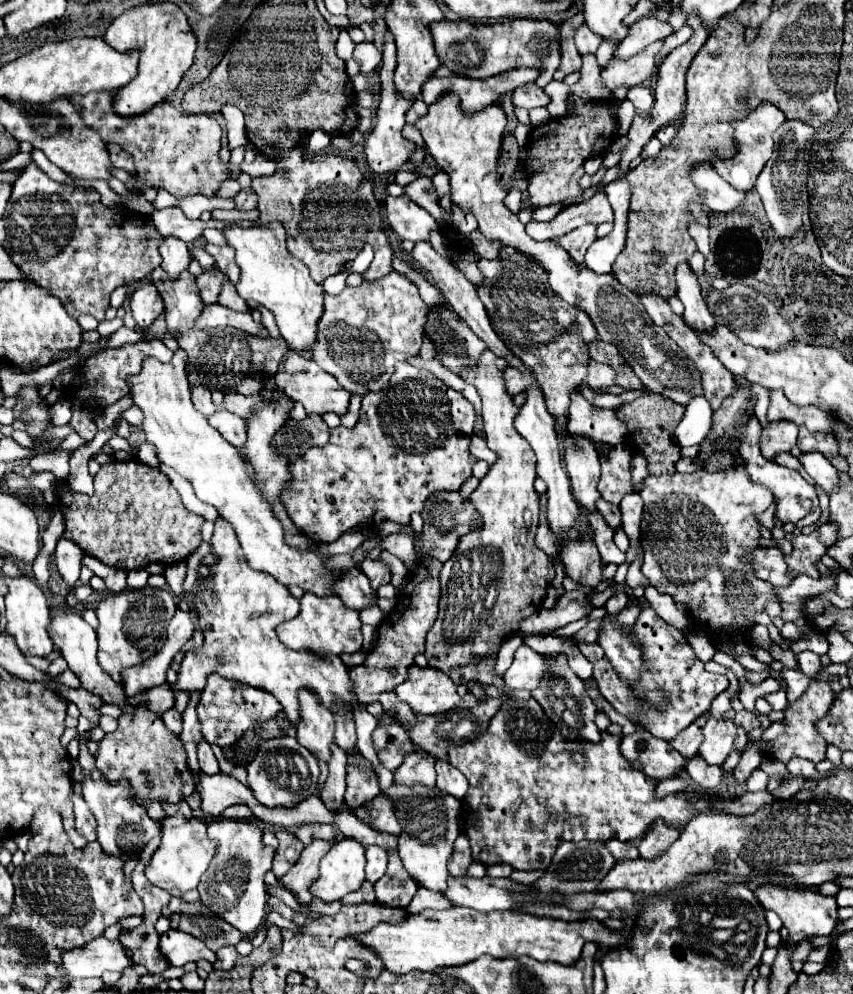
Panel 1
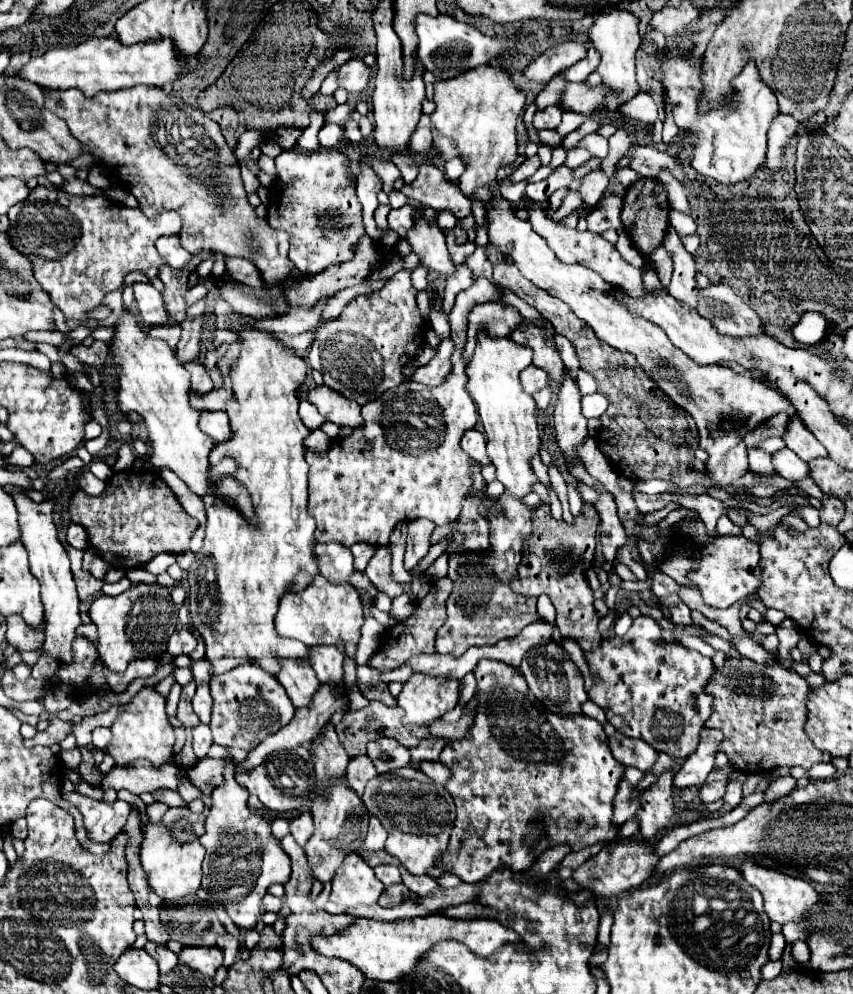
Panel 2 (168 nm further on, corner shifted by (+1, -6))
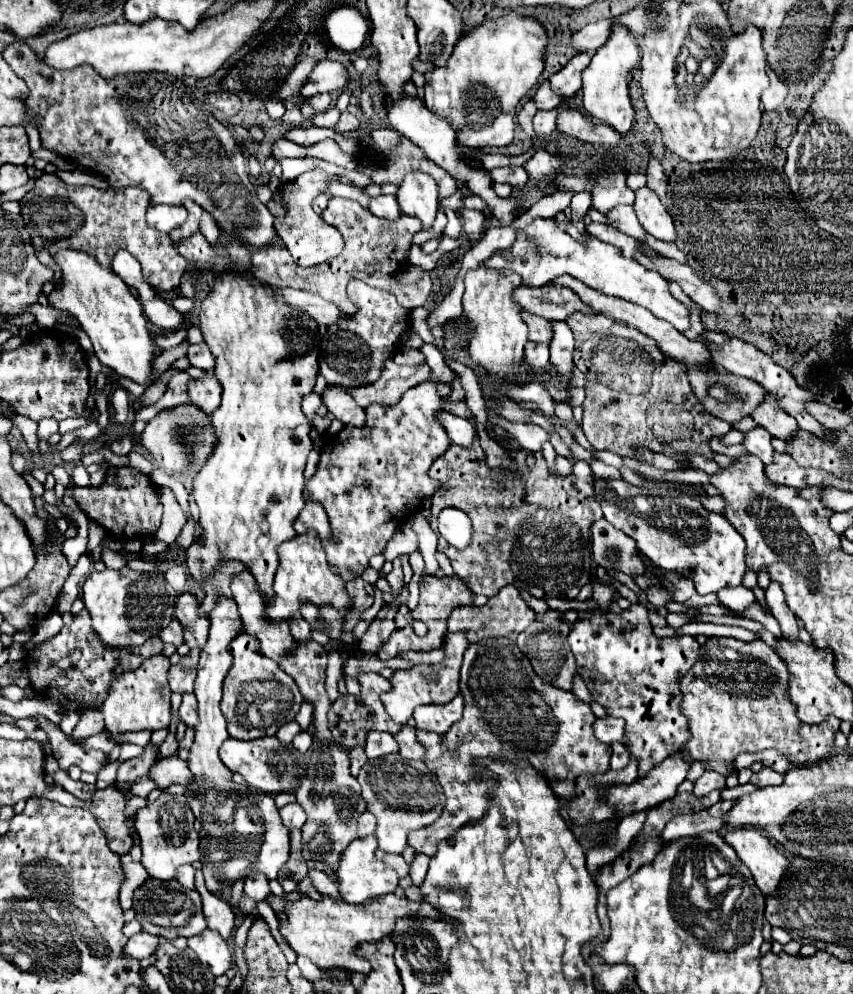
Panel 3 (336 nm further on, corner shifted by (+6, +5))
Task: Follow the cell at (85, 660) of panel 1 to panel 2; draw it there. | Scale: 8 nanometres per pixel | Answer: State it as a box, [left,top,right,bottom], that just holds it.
[13,489,81,663]

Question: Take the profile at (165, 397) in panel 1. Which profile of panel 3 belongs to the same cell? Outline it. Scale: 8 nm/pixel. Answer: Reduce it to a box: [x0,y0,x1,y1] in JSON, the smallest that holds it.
[48,250,156,386]

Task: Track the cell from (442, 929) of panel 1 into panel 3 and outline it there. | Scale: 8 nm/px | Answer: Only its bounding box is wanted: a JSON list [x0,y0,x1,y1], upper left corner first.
[266,894,440,974]

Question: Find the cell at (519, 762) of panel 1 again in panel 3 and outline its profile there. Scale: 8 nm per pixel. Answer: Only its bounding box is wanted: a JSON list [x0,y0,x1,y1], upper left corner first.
[408,638,612,856]

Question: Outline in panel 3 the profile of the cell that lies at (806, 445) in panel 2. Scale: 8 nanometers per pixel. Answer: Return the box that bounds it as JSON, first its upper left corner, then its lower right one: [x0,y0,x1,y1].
[750,394,798,440]

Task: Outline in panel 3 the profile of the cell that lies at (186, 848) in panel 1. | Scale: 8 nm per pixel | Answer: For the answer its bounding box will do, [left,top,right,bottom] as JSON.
[134,792,200,880]

